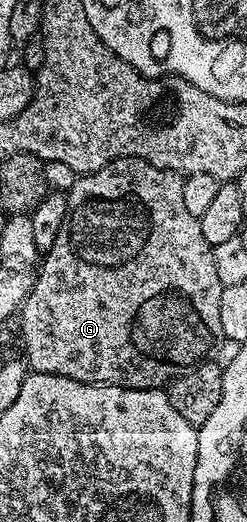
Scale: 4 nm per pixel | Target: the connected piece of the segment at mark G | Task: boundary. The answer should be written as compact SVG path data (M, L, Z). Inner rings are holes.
M122 157L110 161L105 167L82 174L76 180L79 182L67 193L67 214L61 223L61 231L57 231L53 247L49 247L49 251L42 254L41 264L31 283L31 291L23 301L17 317L19 329L23 332L22 356L30 372L61 375L65 379L77 379L90 385L116 385L126 389L163 389L170 386L178 377L189 375L189 371L196 369L214 354L211 352L218 347L223 337L221 295L224 286L221 279L217 279L217 267L213 267L213 247L205 243L205 235L201 235L199 218L189 215L185 207L184 180L184 174L174 173L172 169L153 167L148 161L136 157Z

